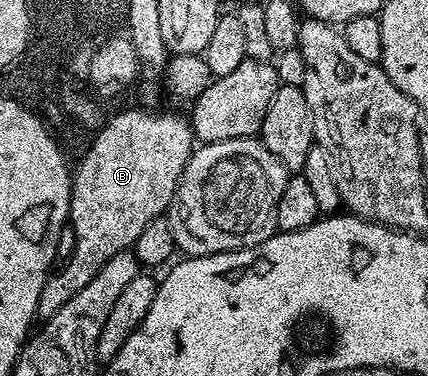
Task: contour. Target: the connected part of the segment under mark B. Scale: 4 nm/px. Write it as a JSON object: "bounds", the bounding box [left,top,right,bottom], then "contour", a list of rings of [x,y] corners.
{"bounds":[37,107,195,322],"contour":[[[130,107],[120,113],[113,114],[109,118],[109,122],[105,128],[100,129],[97,133],[97,138],[93,141],[88,149],[84,150],[81,161],[81,166],[76,166],[75,172],[72,174],[71,180],[73,183],[73,190],[69,196],[70,202],[75,203],[75,220],[71,225],[71,233],[73,229],[73,254],[66,259],[62,260],[57,268],[50,272],[49,278],[43,283],[43,291],[39,294],[39,307],[37,308],[37,317],[42,322],[50,321],[55,315],[55,311],[59,311],[59,307],[63,307],[63,303],[67,303],[67,299],[71,299],[71,295],[75,295],[79,291],[83,291],[83,287],[87,287],[87,283],[91,283],[91,279],[95,279],[95,275],[99,275],[99,271],[112,259],[115,255],[132,250],[133,245],[139,239],[139,234],[142,233],[143,227],[147,227],[147,223],[151,223],[157,217],[162,216],[172,206],[173,197],[177,194],[177,184],[183,175],[183,171],[189,162],[189,156],[192,155],[195,148],[195,138],[193,135],[192,124],[188,120],[185,121],[181,117],[176,117],[173,113],[144,113],[141,109]]]}

